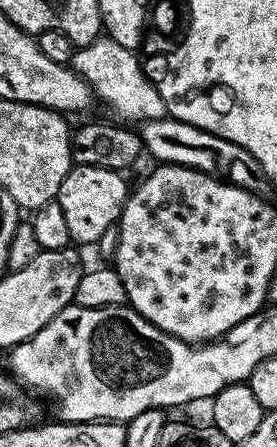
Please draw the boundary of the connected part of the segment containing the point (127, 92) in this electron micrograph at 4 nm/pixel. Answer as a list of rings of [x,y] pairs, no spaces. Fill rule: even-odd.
[[[45,31],[36,38],[40,53],[44,53],[44,57],[48,57],[48,61],[69,64],[70,58],[74,54],[78,54],[80,57],[78,67],[82,78],[90,84],[95,96],[101,102],[103,99],[119,115],[115,115],[119,120],[141,125],[167,118],[168,112],[161,90],[150,84],[149,77],[142,72],[142,67],[138,64],[139,56],[133,51],[124,49],[124,45],[116,45],[116,41],[112,41],[108,37],[99,37],[93,39],[88,46],[77,48],[76,51],[74,42],[63,31]]]

